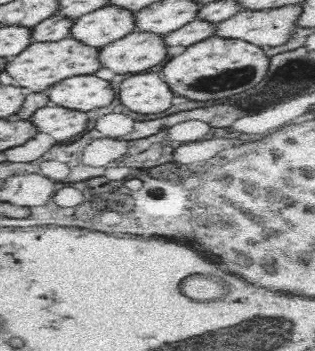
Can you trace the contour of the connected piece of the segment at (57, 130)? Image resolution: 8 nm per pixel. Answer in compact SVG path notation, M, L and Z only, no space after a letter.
M54 104L37 109L28 120L36 124L38 132L51 135L57 142L69 142L86 131L88 112Z

